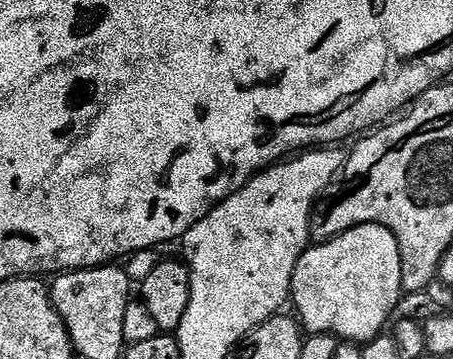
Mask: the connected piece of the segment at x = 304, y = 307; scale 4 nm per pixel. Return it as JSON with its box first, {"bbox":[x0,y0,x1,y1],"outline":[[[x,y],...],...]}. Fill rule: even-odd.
{"bbox":[290,225,404,343],"outline":[[[358,225],[331,241],[312,244],[301,255],[293,271],[290,304],[308,334],[330,333],[343,343],[366,343],[375,340],[398,310],[399,298],[404,294],[401,283],[401,255],[395,236],[380,225]]]}

